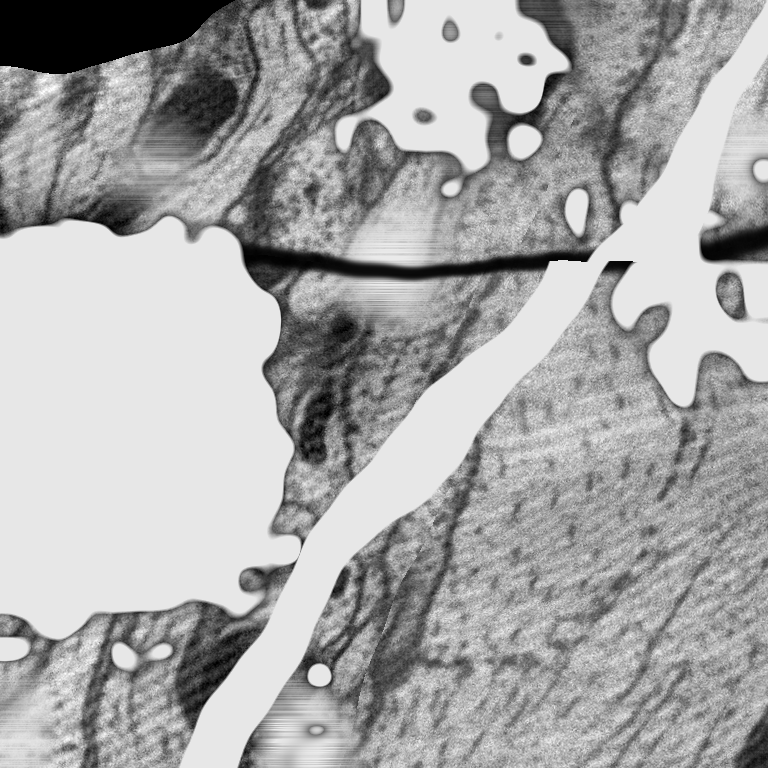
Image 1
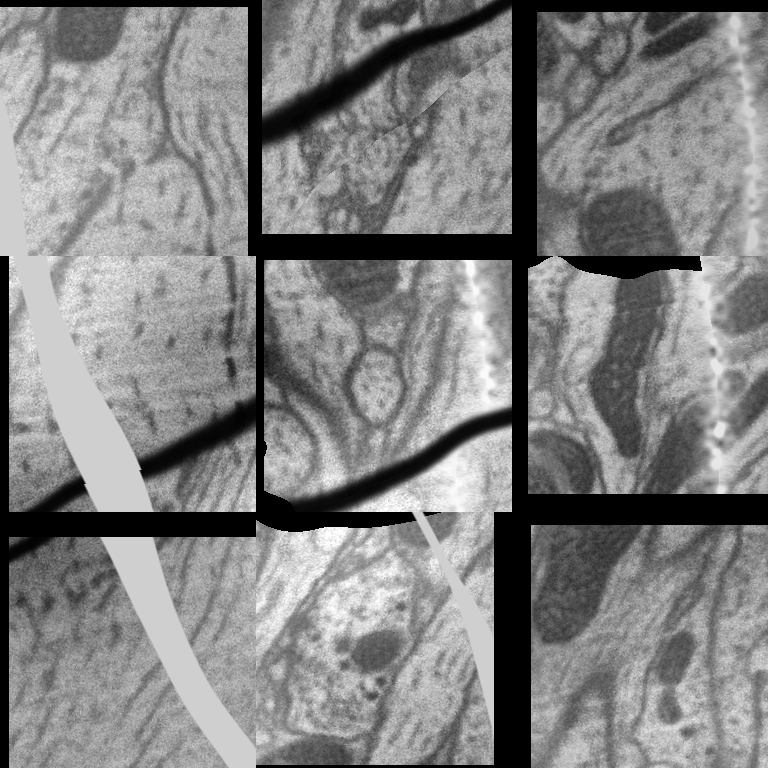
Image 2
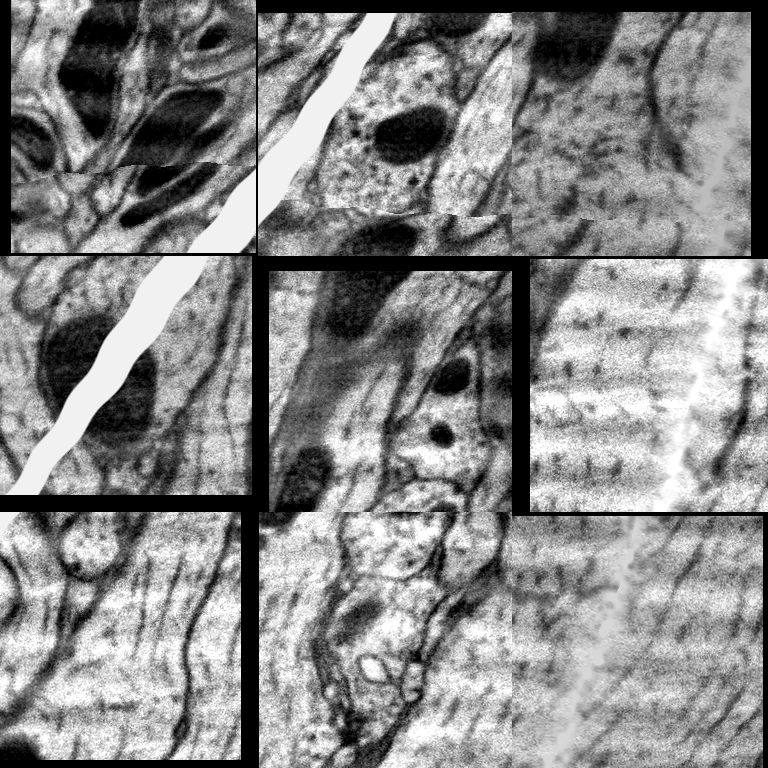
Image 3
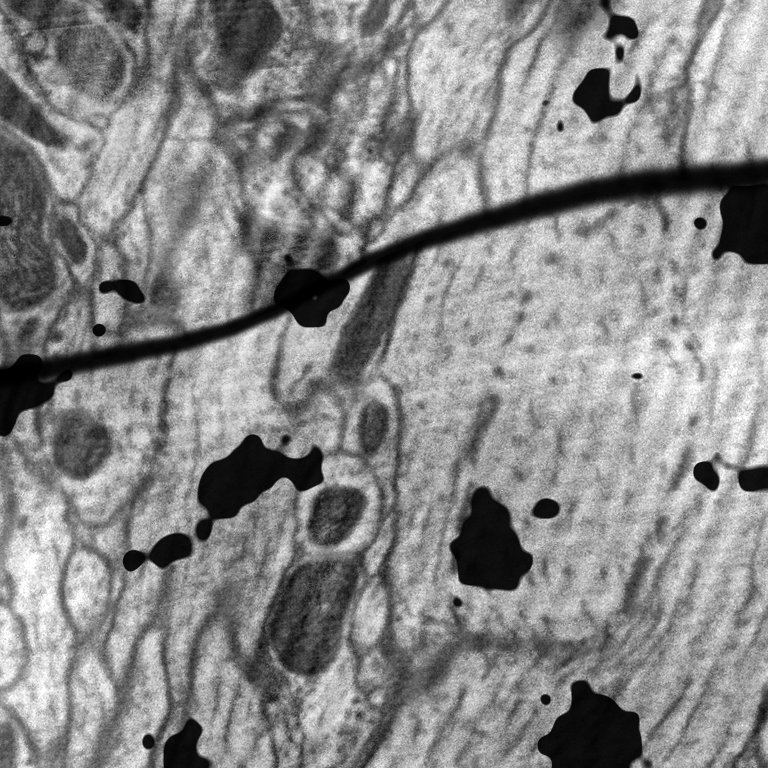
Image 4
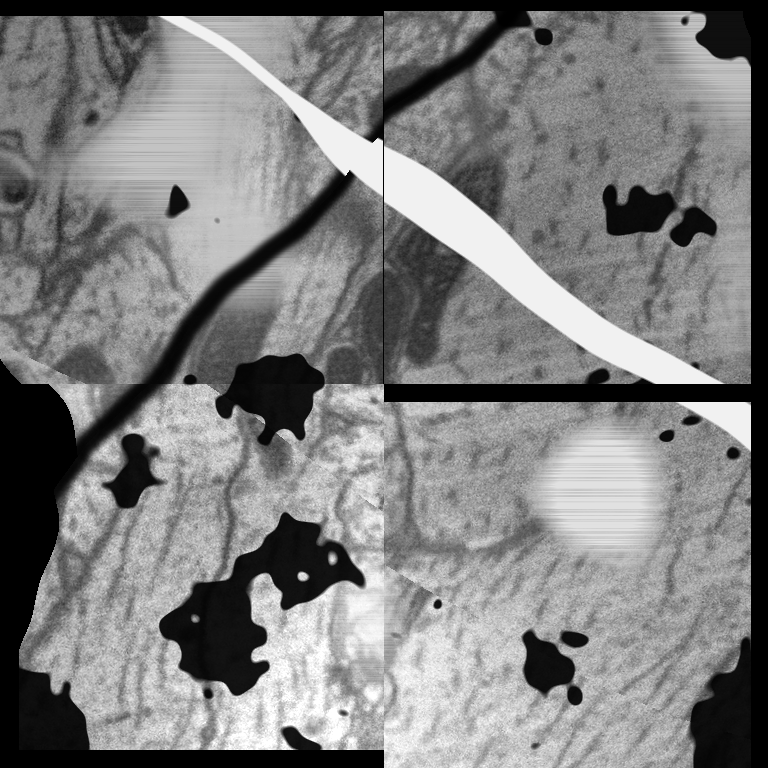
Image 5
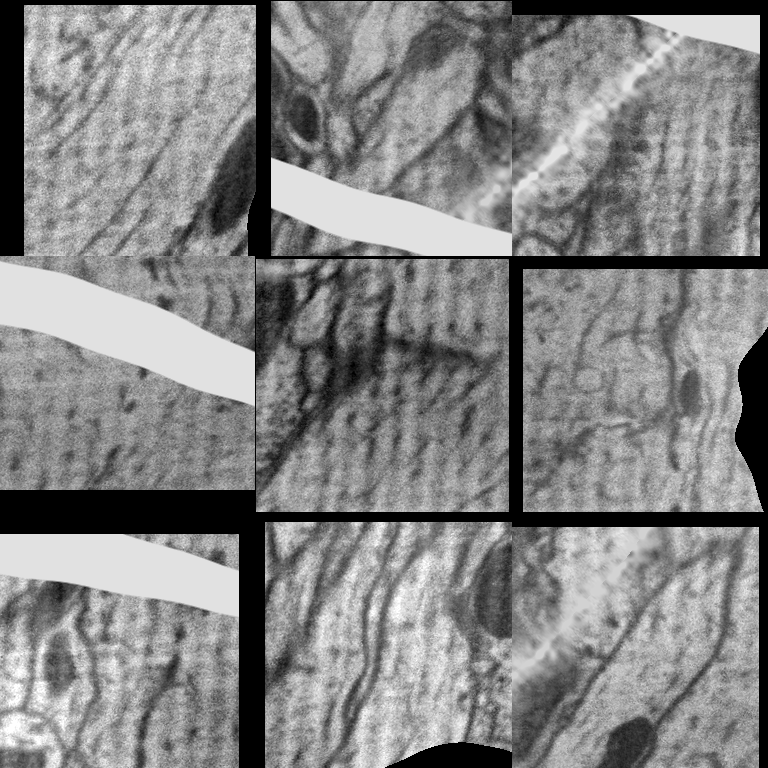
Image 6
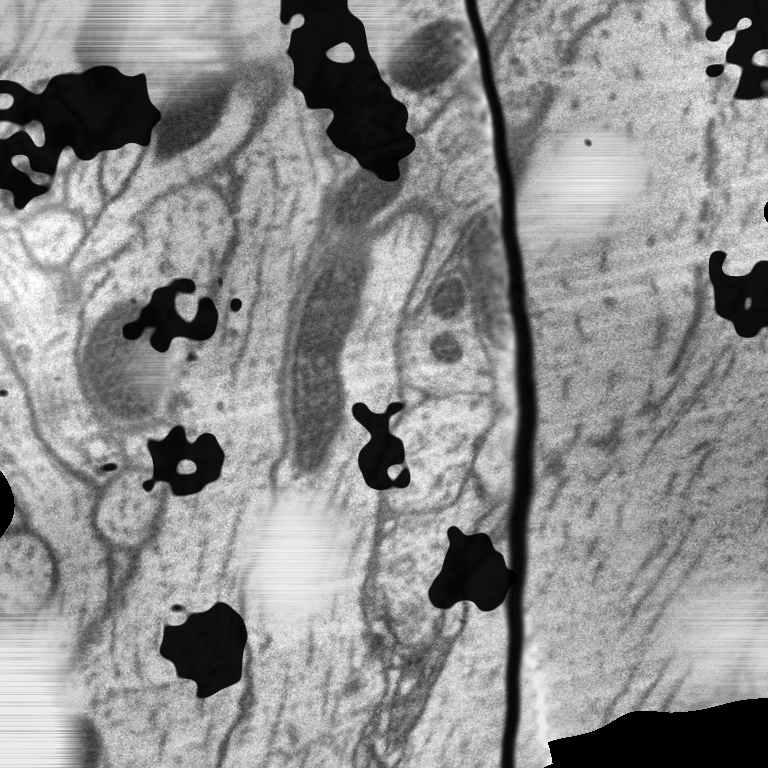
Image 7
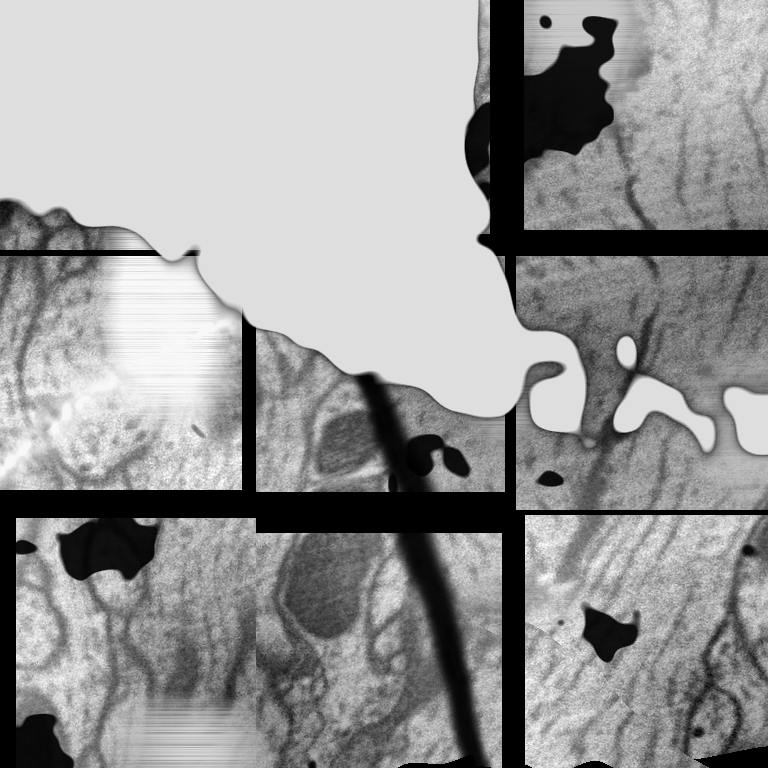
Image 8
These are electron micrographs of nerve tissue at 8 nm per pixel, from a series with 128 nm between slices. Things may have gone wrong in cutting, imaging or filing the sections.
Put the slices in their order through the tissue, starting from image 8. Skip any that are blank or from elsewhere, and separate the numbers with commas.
8, 4, 6, 1, 2, 3, 7, 5

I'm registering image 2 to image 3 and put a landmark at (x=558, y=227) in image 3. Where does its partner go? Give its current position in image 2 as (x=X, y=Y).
(x=42, y=220)

